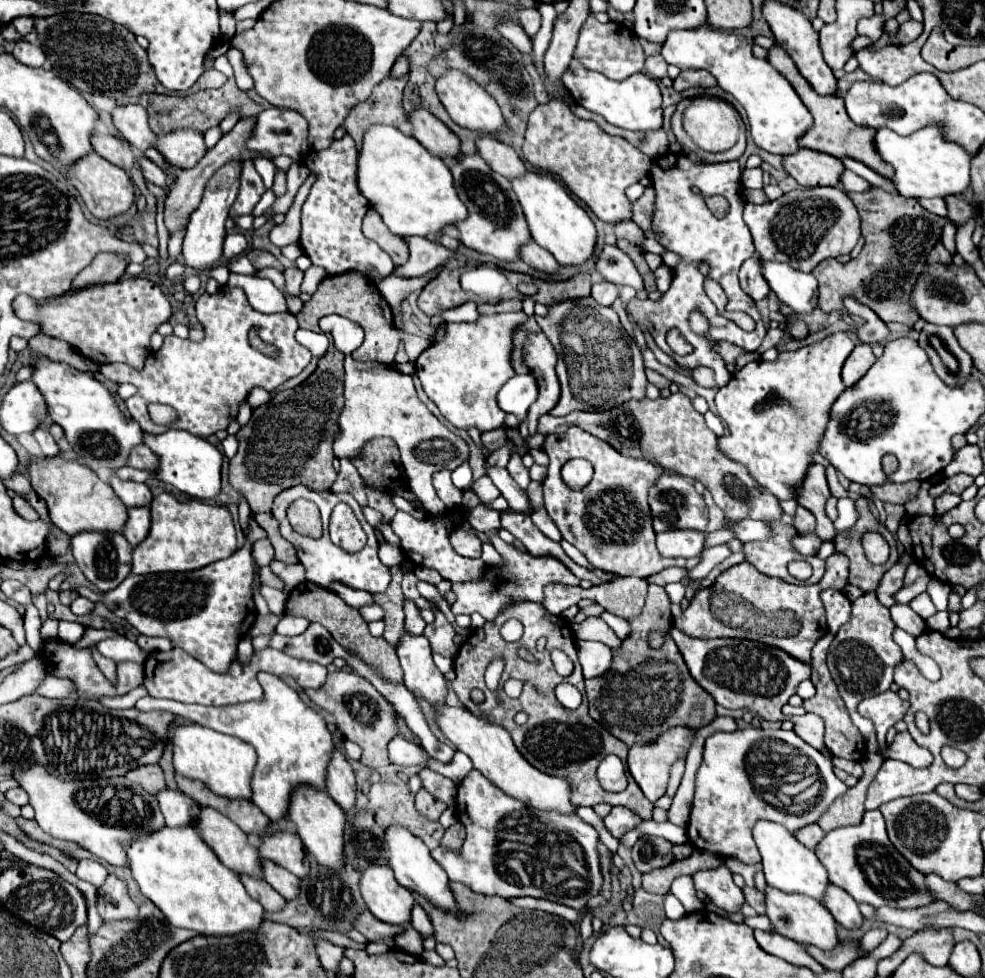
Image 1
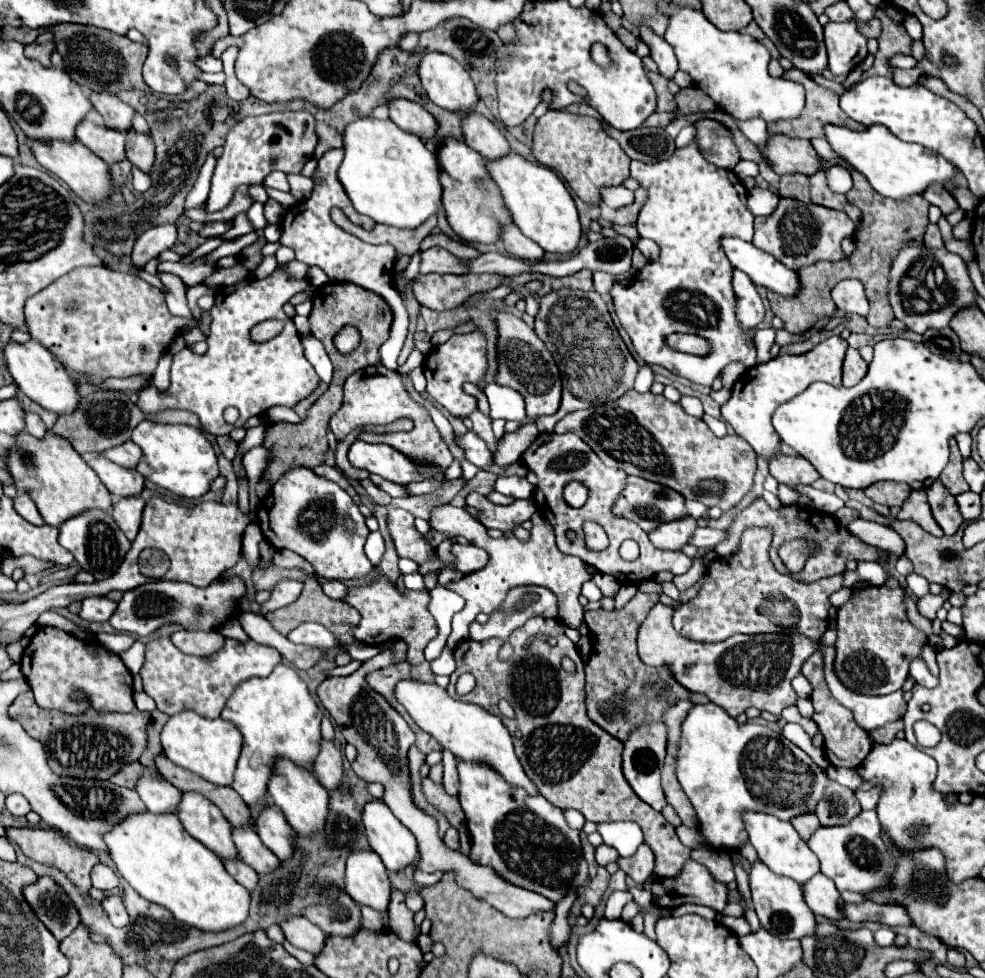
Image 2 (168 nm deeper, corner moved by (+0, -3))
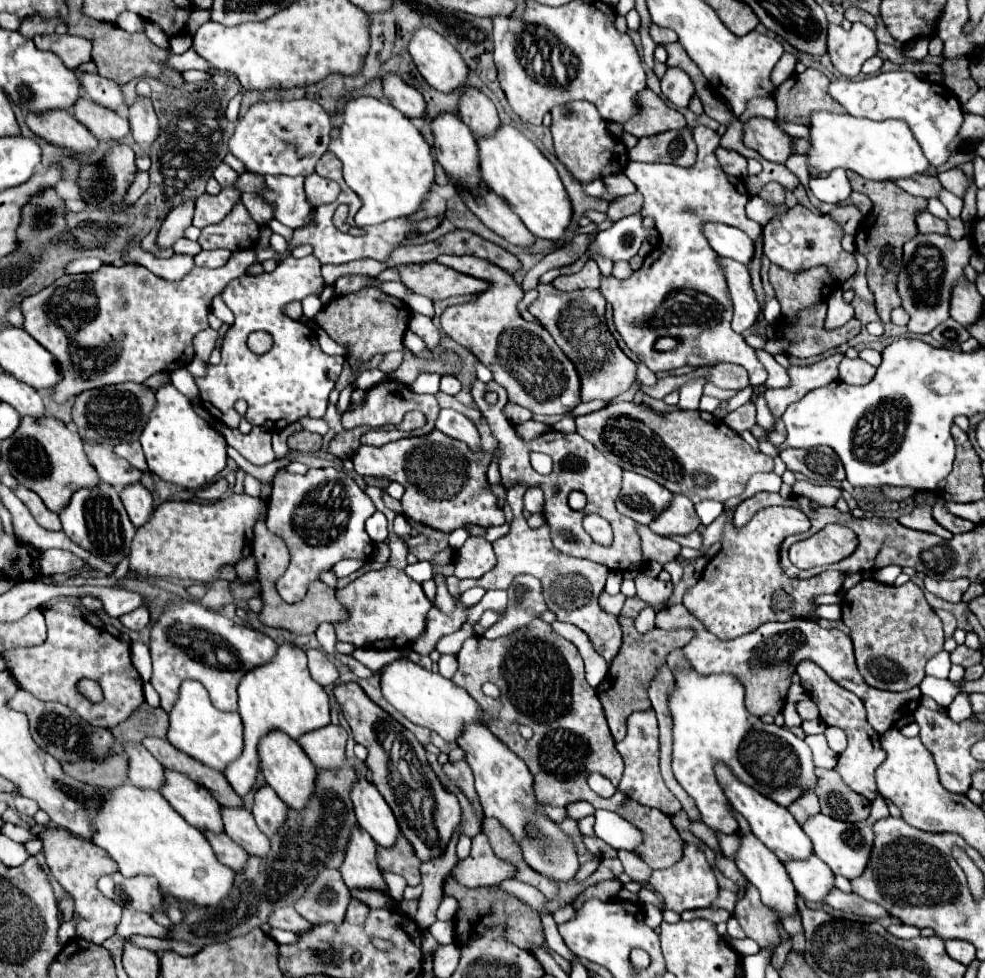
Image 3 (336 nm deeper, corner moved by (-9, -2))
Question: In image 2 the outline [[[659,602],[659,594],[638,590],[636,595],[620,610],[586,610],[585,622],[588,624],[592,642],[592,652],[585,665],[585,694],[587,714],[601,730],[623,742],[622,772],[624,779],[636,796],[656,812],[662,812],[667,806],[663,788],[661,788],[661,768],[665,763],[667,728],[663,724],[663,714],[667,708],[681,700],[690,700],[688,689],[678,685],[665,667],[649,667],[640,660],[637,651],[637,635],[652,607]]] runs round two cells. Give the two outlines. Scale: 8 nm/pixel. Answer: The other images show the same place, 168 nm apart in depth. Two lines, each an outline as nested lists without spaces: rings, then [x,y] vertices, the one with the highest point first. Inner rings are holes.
[[[638,590],[620,610],[586,610],[592,642],[592,652],[585,665],[585,694],[587,714],[601,730],[625,742],[637,725],[663,721],[667,708],[681,700],[690,700],[688,689],[678,685],[665,667],[649,667],[640,660],[637,635],[652,607],[659,602],[659,594]]]
[[[663,721],[637,725],[623,743],[622,772],[624,779],[627,780],[636,796],[656,812],[662,812],[663,808],[667,806],[665,794],[661,788],[661,768],[665,763],[666,744],[667,728]]]

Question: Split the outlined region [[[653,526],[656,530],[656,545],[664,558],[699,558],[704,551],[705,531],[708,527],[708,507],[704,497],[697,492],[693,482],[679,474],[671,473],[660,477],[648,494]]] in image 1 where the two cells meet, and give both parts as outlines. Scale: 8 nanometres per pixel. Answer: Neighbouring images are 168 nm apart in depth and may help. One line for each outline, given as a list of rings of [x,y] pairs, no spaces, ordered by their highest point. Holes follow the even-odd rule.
[[[671,473],[660,477],[659,482],[651,487],[648,502],[651,506],[656,534],[674,529],[691,529],[691,531],[705,533],[708,527],[709,513],[704,497],[697,492],[691,480],[679,474]]]
[[[674,529],[657,534],[656,545],[664,558],[699,558],[705,549],[705,534],[691,529]]]

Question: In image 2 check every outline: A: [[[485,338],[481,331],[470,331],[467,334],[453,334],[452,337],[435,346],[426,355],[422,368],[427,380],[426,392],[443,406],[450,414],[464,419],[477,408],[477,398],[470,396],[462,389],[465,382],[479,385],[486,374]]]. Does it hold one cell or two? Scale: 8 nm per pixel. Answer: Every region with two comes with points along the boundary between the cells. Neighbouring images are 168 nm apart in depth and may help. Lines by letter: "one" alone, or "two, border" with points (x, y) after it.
A: one

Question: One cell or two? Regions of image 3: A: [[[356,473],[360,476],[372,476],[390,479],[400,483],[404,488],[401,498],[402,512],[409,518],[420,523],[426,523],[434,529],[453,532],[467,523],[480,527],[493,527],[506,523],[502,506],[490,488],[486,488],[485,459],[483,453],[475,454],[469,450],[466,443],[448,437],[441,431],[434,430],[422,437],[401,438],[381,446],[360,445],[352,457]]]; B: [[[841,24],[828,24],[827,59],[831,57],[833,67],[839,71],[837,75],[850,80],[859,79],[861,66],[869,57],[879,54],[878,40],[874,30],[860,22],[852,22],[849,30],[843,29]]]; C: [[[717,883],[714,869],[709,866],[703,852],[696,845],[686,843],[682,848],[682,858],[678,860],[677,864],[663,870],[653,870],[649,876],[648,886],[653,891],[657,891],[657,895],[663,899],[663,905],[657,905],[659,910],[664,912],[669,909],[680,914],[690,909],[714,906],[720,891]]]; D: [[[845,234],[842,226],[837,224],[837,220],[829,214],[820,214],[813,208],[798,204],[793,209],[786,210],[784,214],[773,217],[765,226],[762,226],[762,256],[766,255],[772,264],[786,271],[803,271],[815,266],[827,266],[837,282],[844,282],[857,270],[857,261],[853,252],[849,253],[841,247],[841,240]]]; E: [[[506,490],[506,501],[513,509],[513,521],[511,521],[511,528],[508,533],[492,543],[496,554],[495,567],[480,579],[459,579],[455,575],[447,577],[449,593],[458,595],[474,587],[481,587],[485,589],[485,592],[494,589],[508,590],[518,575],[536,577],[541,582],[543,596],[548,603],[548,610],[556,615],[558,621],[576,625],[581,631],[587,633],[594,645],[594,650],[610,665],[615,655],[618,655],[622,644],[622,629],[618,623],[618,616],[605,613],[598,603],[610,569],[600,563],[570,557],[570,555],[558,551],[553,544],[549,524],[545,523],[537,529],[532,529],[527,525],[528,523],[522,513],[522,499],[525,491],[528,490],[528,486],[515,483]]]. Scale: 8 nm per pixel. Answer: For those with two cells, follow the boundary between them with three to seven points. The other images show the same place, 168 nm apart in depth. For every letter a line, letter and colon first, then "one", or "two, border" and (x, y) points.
A: one
B: one
C: one
D: one
E: one

